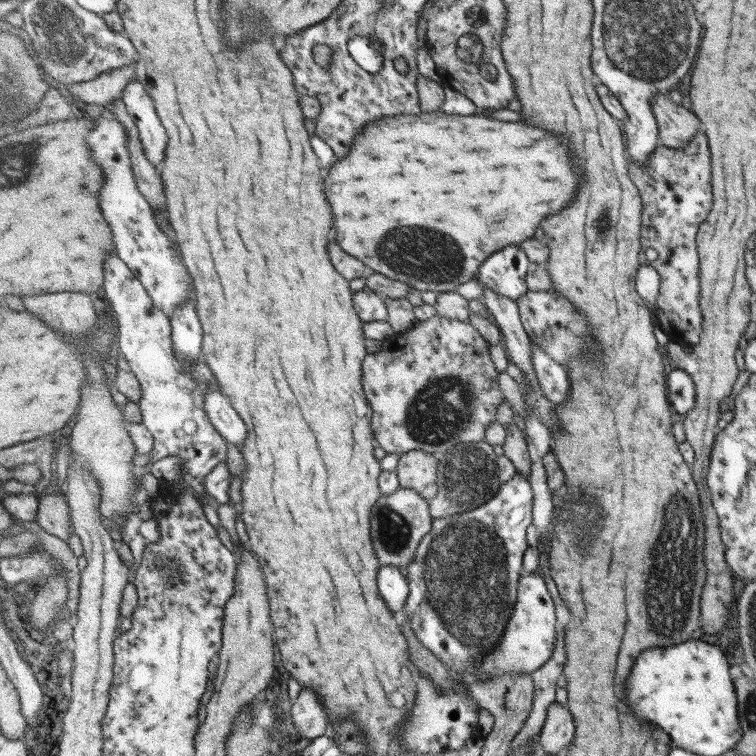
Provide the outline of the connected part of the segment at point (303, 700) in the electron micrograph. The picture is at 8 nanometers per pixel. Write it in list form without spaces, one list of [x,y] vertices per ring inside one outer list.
[[[302,689],[290,708],[296,730],[305,738],[316,739],[329,733],[331,722],[319,694],[312,689]]]

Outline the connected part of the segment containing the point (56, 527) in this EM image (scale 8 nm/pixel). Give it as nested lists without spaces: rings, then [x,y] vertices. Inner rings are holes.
[[[63,491],[53,492],[40,499],[38,525],[63,541],[71,536],[71,510]]]

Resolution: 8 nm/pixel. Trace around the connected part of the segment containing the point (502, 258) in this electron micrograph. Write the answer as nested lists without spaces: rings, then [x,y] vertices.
[[[515,243],[488,257],[478,276],[493,291],[518,301],[528,291],[527,270],[531,265],[525,249]]]

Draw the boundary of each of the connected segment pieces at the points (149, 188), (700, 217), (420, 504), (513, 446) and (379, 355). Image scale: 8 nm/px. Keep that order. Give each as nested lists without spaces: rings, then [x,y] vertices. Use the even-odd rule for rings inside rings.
[[[119,98],[115,102],[107,102],[105,107],[111,109],[119,117],[119,121],[123,122],[123,125],[128,129],[131,161],[140,192],[154,210],[157,210],[157,212],[165,211],[168,199],[161,172],[147,159],[139,137],[137,124],[129,114],[124,98]]]
[[[698,132],[685,149],[677,151],[661,145],[652,155],[647,167],[641,169],[631,161],[630,174],[632,174],[633,182],[640,188],[644,205],[640,238],[642,242],[641,258],[644,264],[650,265],[659,272],[661,280],[657,302],[658,310],[655,312],[656,323],[664,329],[673,342],[681,346],[692,346],[699,340],[699,329],[701,329],[701,312],[697,308],[697,293],[700,288],[697,279],[699,256],[697,256],[695,235],[699,224],[705,220],[707,213],[712,208],[711,151],[708,149],[707,138],[703,132]],[[649,248],[653,248],[658,253],[653,262],[647,260]]]
[[[403,488],[389,495],[382,495],[372,511],[372,539],[380,563],[408,570],[409,563],[417,557],[417,547],[433,528],[434,518],[431,516],[430,500],[417,489]]]
[[[512,420],[511,424],[505,424],[507,429],[507,440],[503,446],[504,455],[515,466],[523,476],[531,478],[532,460],[528,449],[527,434],[519,429],[519,426]]]
[[[439,314],[435,317],[427,320],[420,321],[410,330],[403,333],[398,333],[385,338],[379,351],[375,353],[369,353],[367,359],[364,362],[364,389],[368,400],[372,405],[374,411],[372,428],[375,430],[376,440],[380,446],[385,450],[387,454],[393,453],[402,455],[403,453],[420,450],[434,455],[441,455],[447,452],[447,448],[455,446],[455,444],[461,444],[461,442],[481,442],[486,440],[486,430],[497,422],[497,412],[499,412],[499,406],[507,400],[505,392],[501,390],[501,384],[499,384],[499,370],[495,368],[493,360],[491,360],[491,354],[489,354],[489,341],[483,337],[478,328],[472,325],[470,321],[460,321],[457,319],[451,319],[449,317],[443,317]]]

